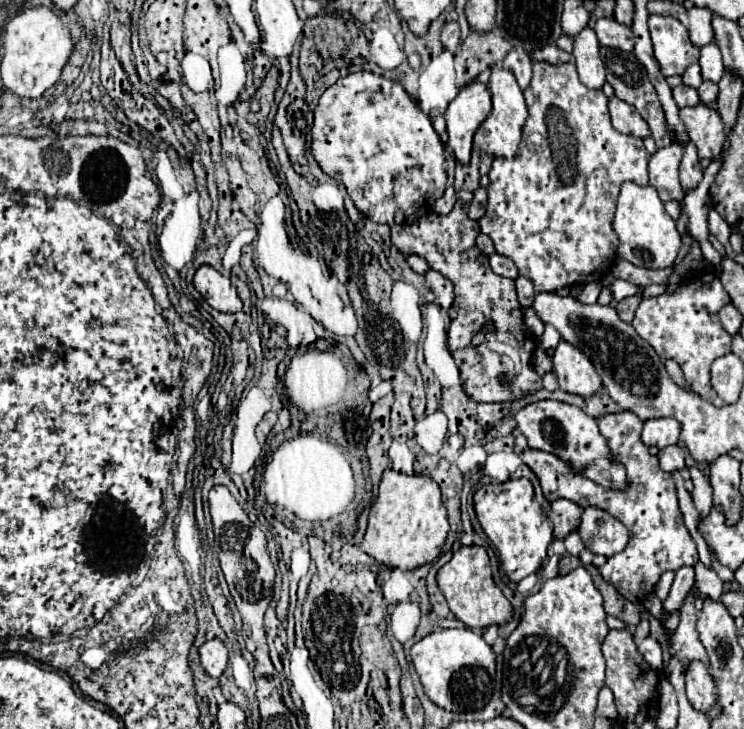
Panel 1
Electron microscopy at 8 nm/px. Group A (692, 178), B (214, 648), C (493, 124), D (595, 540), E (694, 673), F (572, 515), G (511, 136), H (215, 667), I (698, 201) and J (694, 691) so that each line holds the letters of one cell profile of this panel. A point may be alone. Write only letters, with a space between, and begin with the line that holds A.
A
B H
C G
D
E J
F
I

